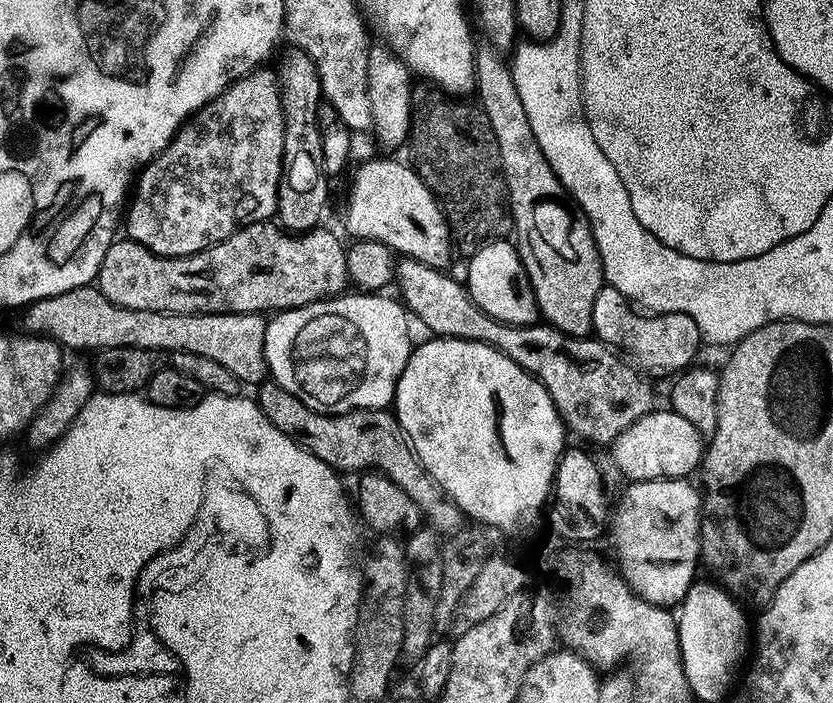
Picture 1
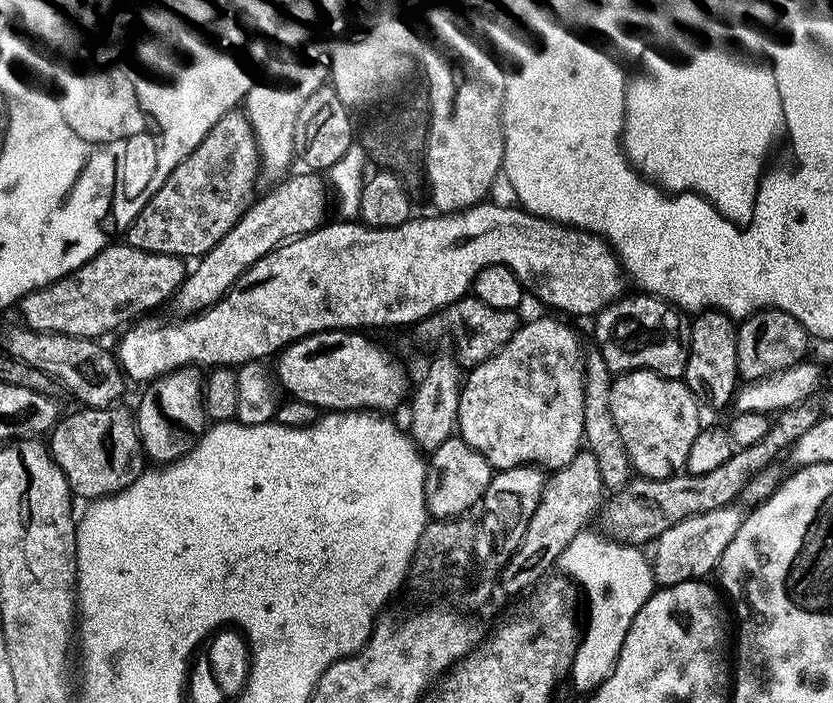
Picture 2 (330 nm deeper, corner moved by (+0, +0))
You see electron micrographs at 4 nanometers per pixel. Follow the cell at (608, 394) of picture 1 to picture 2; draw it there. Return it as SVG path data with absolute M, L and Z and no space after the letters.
M643 368L633 372L621 372L612 381L610 414L614 418L614 426L618 426L622 446L626 446L626 454L637 477L666 479L668 476L675 476L685 467L690 445L702 427L700 412L702 413L701 404L694 398L683 379L672 380L669 376L659 376L658 373Z

